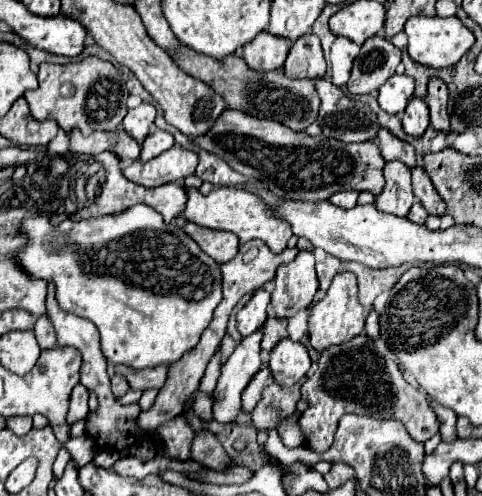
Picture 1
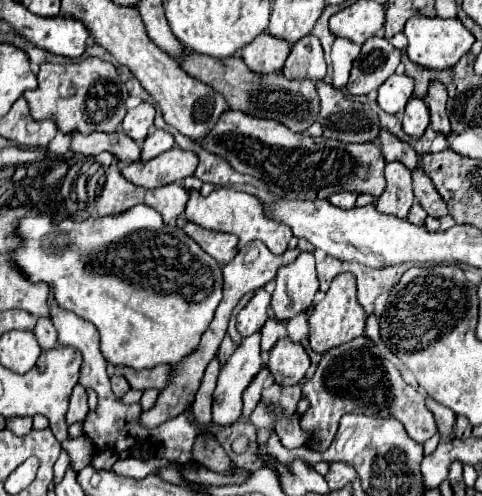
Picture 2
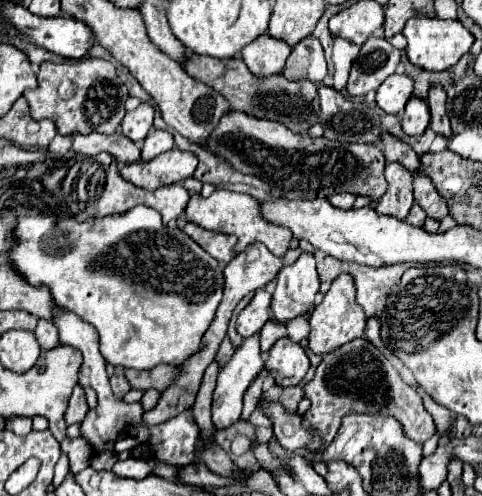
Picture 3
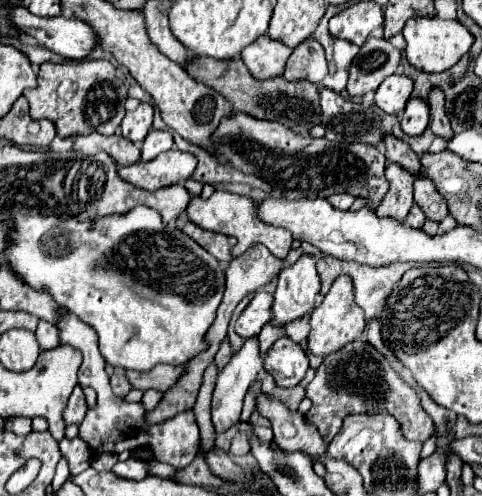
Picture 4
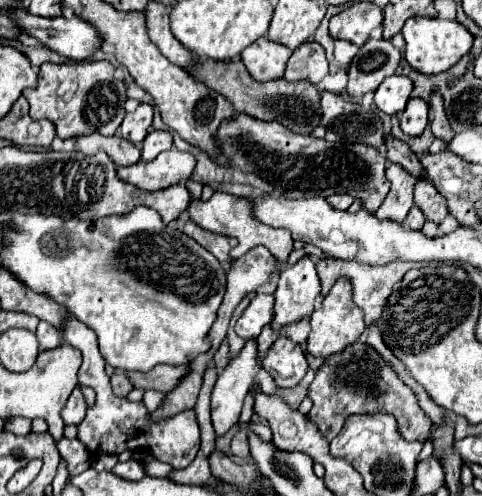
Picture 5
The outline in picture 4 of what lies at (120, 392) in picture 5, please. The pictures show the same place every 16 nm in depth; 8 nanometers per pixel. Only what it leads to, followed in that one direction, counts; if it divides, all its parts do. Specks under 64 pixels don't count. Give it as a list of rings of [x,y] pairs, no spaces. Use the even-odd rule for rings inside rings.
[[[116,370],[114,376],[110,378],[110,382],[112,382],[112,390],[114,390],[114,394],[120,396],[120,398],[124,398],[124,396],[132,390],[132,384],[128,382],[124,370]]]

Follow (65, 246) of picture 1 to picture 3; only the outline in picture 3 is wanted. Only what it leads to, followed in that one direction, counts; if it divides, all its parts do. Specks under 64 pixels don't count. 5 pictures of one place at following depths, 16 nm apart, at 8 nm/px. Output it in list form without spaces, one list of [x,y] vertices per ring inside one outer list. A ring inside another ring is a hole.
[[[136,206],[132,210],[128,210],[126,214],[112,214],[112,216],[104,216],[104,218],[92,218],[92,220],[84,220],[84,222],[76,222],[74,218],[70,220],[56,220],[52,216],[24,216],[18,218],[18,224],[14,228],[16,232],[12,232],[16,244],[6,252],[8,262],[12,264],[12,268],[32,286],[46,286],[50,290],[50,294],[54,296],[56,304],[64,310],[74,312],[78,318],[82,318],[84,322],[92,324],[100,336],[100,352],[106,358],[108,364],[112,366],[120,366],[120,368],[132,368],[132,370],[152,370],[156,364],[184,364],[190,356],[194,356],[196,352],[202,350],[202,336],[208,330],[208,326],[214,320],[216,308],[222,300],[222,292],[224,292],[224,268],[222,264],[212,258],[204,248],[200,248],[190,236],[186,236],[180,228],[176,228],[174,224],[164,226],[162,224],[162,216],[148,206]]]

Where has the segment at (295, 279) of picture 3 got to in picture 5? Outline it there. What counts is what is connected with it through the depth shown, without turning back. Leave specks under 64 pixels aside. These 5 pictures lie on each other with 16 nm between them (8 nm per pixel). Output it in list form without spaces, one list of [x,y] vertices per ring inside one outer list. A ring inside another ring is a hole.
[[[302,258],[294,266],[280,272],[278,290],[274,294],[274,322],[280,326],[294,324],[310,318],[314,312],[314,300],[320,294],[320,280],[312,258]]]

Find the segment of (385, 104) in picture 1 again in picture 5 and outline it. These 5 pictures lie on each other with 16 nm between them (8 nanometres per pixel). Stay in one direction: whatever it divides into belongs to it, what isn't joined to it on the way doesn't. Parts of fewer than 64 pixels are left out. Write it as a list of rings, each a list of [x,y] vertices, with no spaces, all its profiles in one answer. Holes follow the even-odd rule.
[[[394,74],[386,78],[374,92],[374,104],[384,114],[400,114],[410,98],[410,92],[412,92],[412,80]]]

